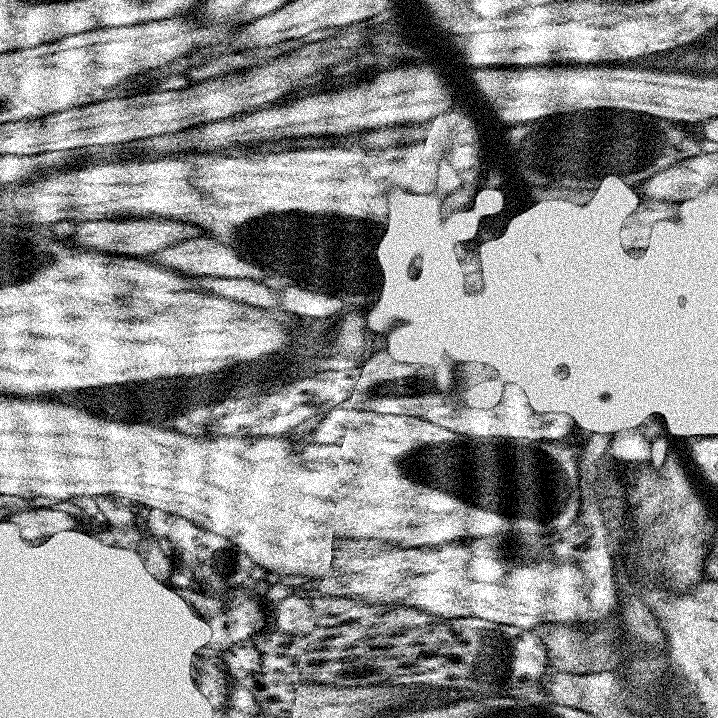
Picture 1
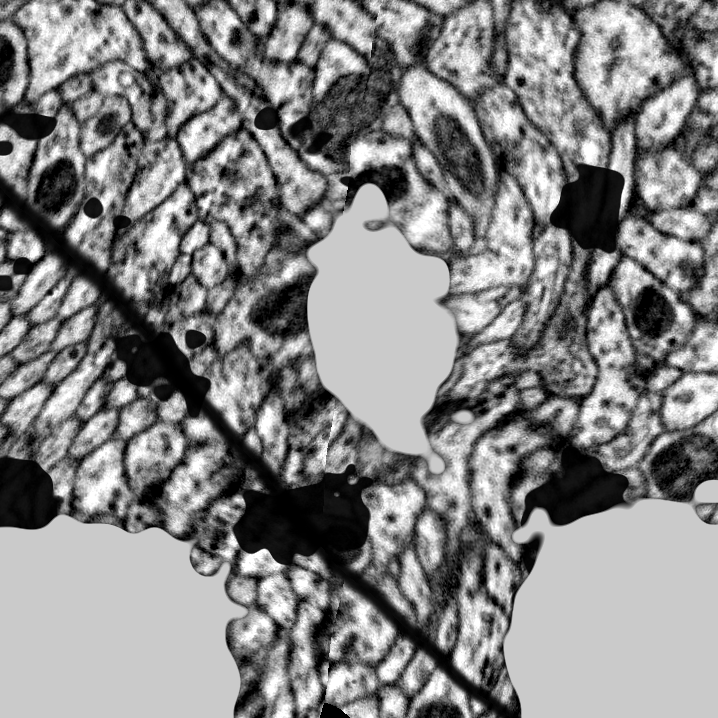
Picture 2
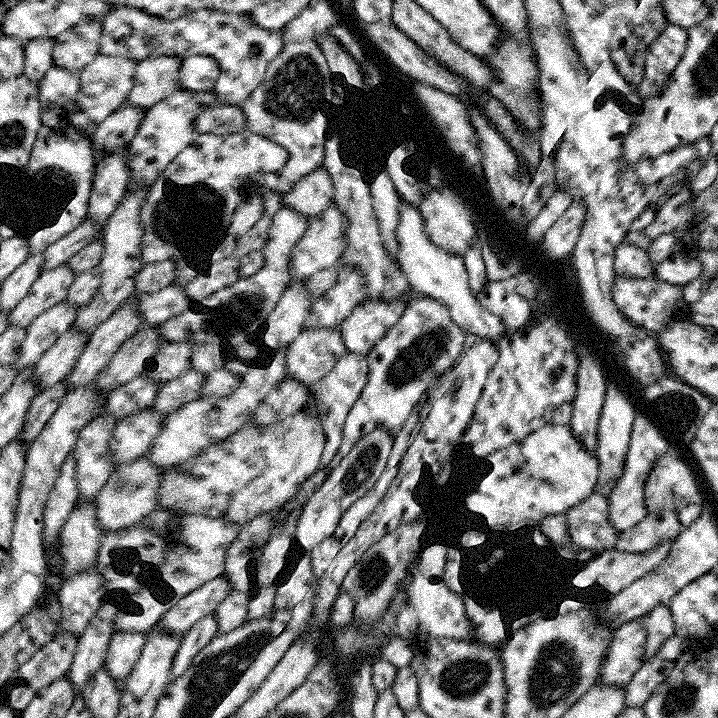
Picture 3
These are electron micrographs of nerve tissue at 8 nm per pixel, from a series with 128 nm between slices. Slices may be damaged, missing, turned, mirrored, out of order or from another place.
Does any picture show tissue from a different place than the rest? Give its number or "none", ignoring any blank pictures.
1

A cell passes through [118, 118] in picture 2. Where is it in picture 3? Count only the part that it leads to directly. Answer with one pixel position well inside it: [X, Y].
[158, 82]

